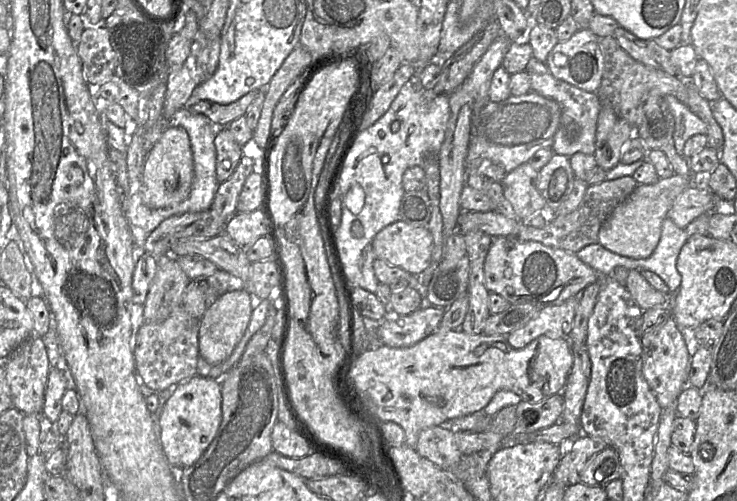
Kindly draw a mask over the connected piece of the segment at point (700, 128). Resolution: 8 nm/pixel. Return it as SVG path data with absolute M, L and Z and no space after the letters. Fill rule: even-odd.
M673 95L664 96L674 121L674 145L676 152L683 156L686 141L695 134L707 135L707 125L687 105Z

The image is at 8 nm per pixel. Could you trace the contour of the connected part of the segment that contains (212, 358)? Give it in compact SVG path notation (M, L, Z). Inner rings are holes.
M242 289L224 293L208 306L199 329L199 353L207 363L218 365L232 354L248 327L255 303L256 299Z

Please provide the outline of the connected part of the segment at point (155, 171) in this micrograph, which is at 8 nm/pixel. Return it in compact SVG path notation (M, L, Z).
M180 126L168 127L149 151L141 175L140 195L150 209L175 205L189 195L193 179L193 155L187 132Z

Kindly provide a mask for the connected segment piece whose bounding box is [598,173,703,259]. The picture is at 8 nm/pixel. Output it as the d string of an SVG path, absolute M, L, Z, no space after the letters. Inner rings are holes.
M673 174L654 184L637 184L634 191L609 215L599 230L598 242L607 250L634 259L648 258L659 243L662 225L675 199L703 177Z

